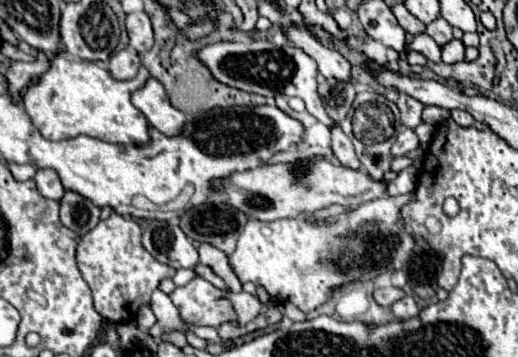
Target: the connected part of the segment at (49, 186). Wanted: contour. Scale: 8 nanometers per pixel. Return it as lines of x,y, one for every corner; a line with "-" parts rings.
49,168
37,170
35,184
37,184
39,194
45,196
45,198
59,200
65,194
65,188
63,188
63,184
61,184
61,180
59,180
59,176
57,176
55,170
49,170

